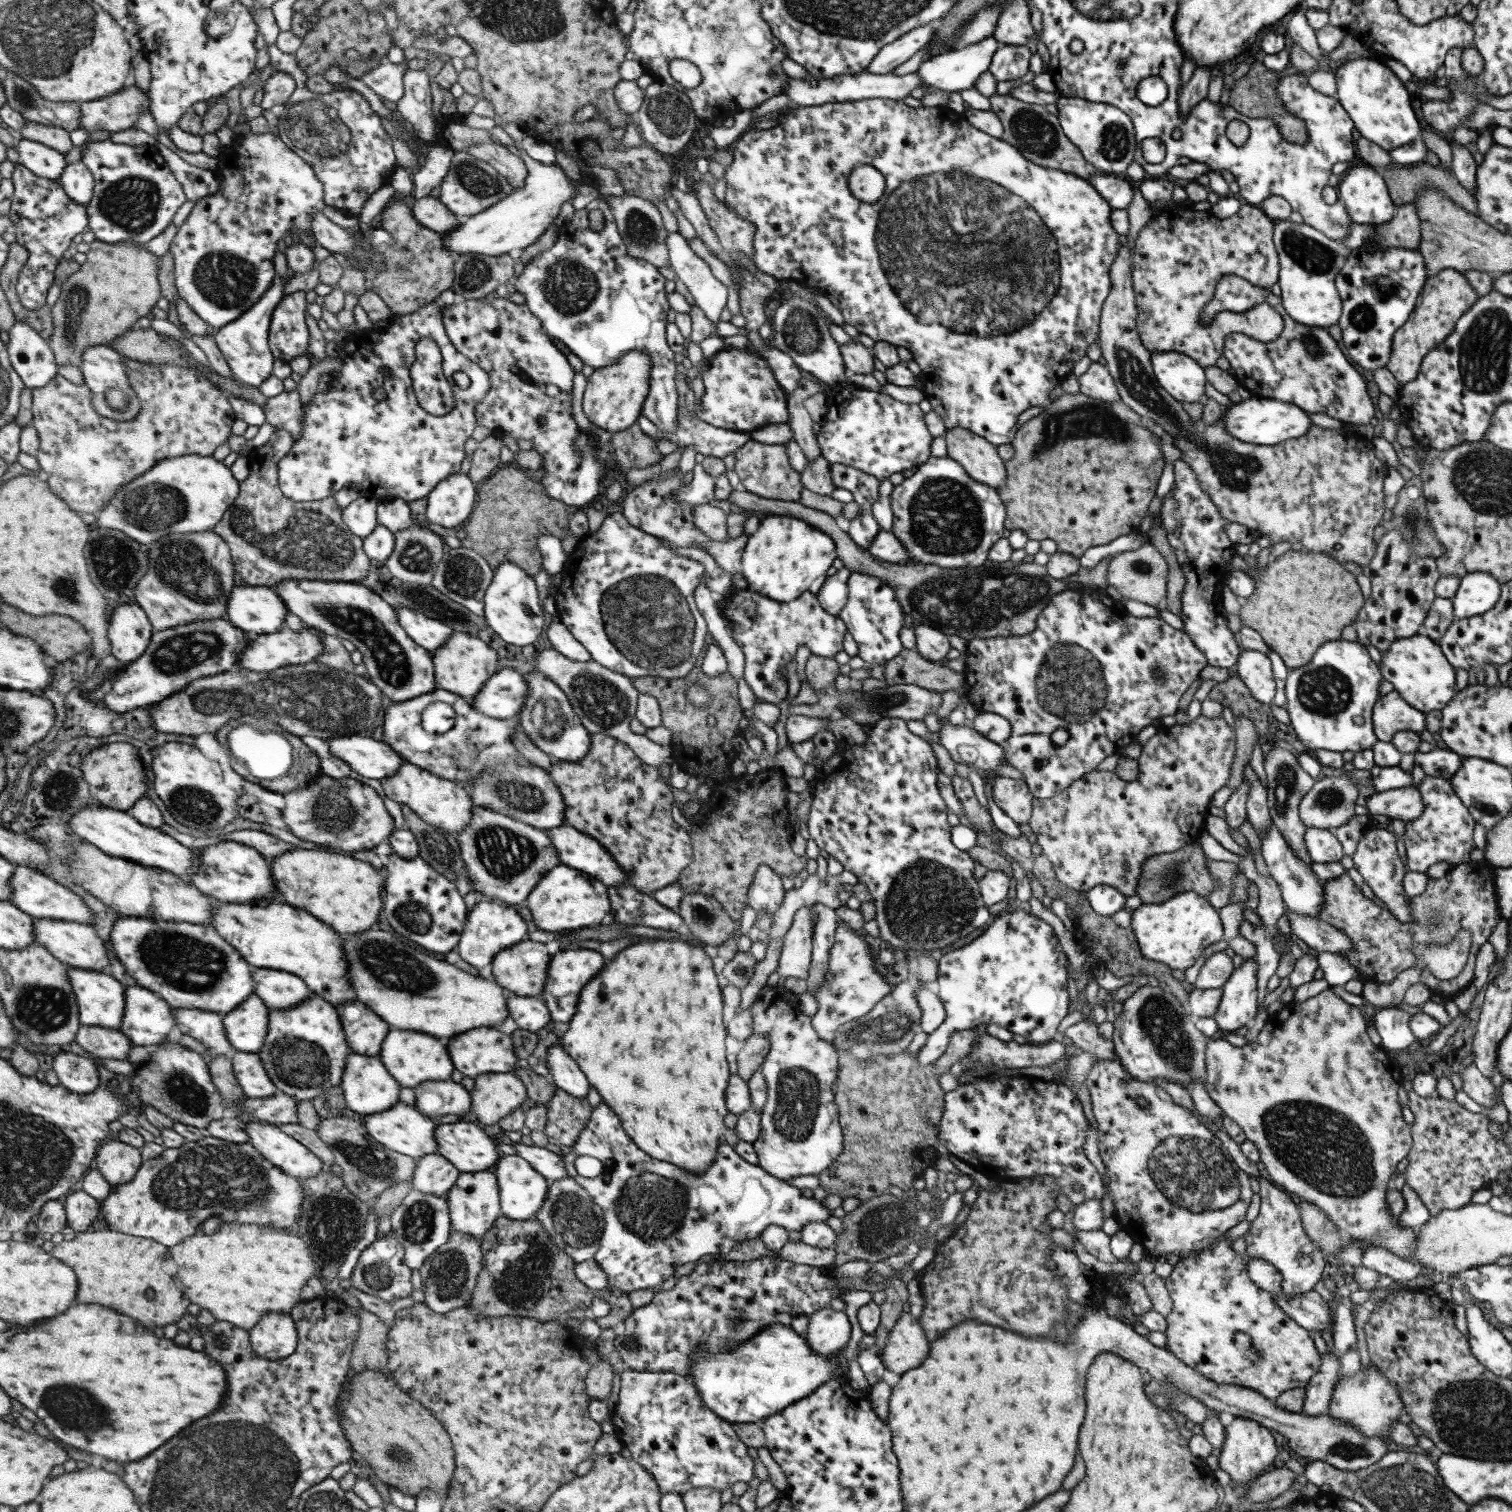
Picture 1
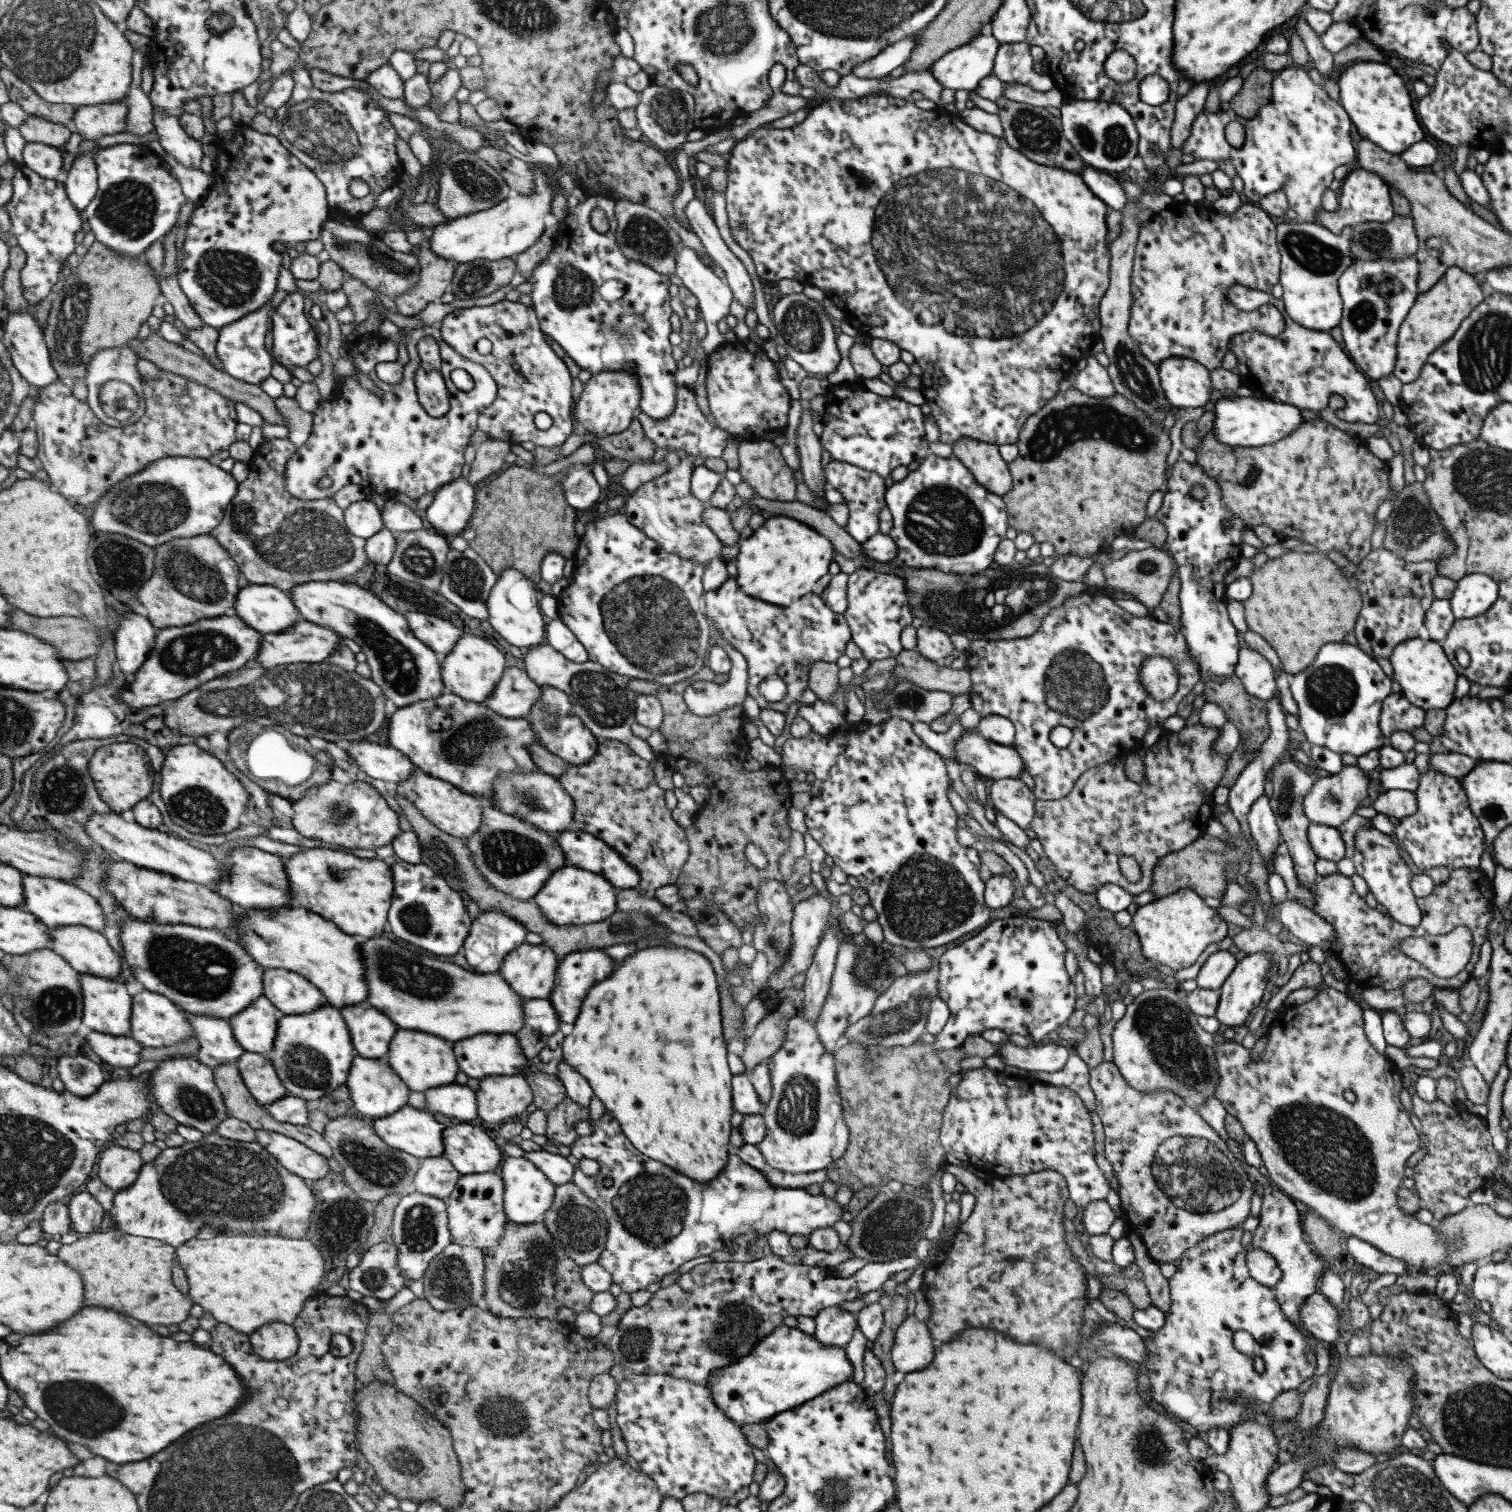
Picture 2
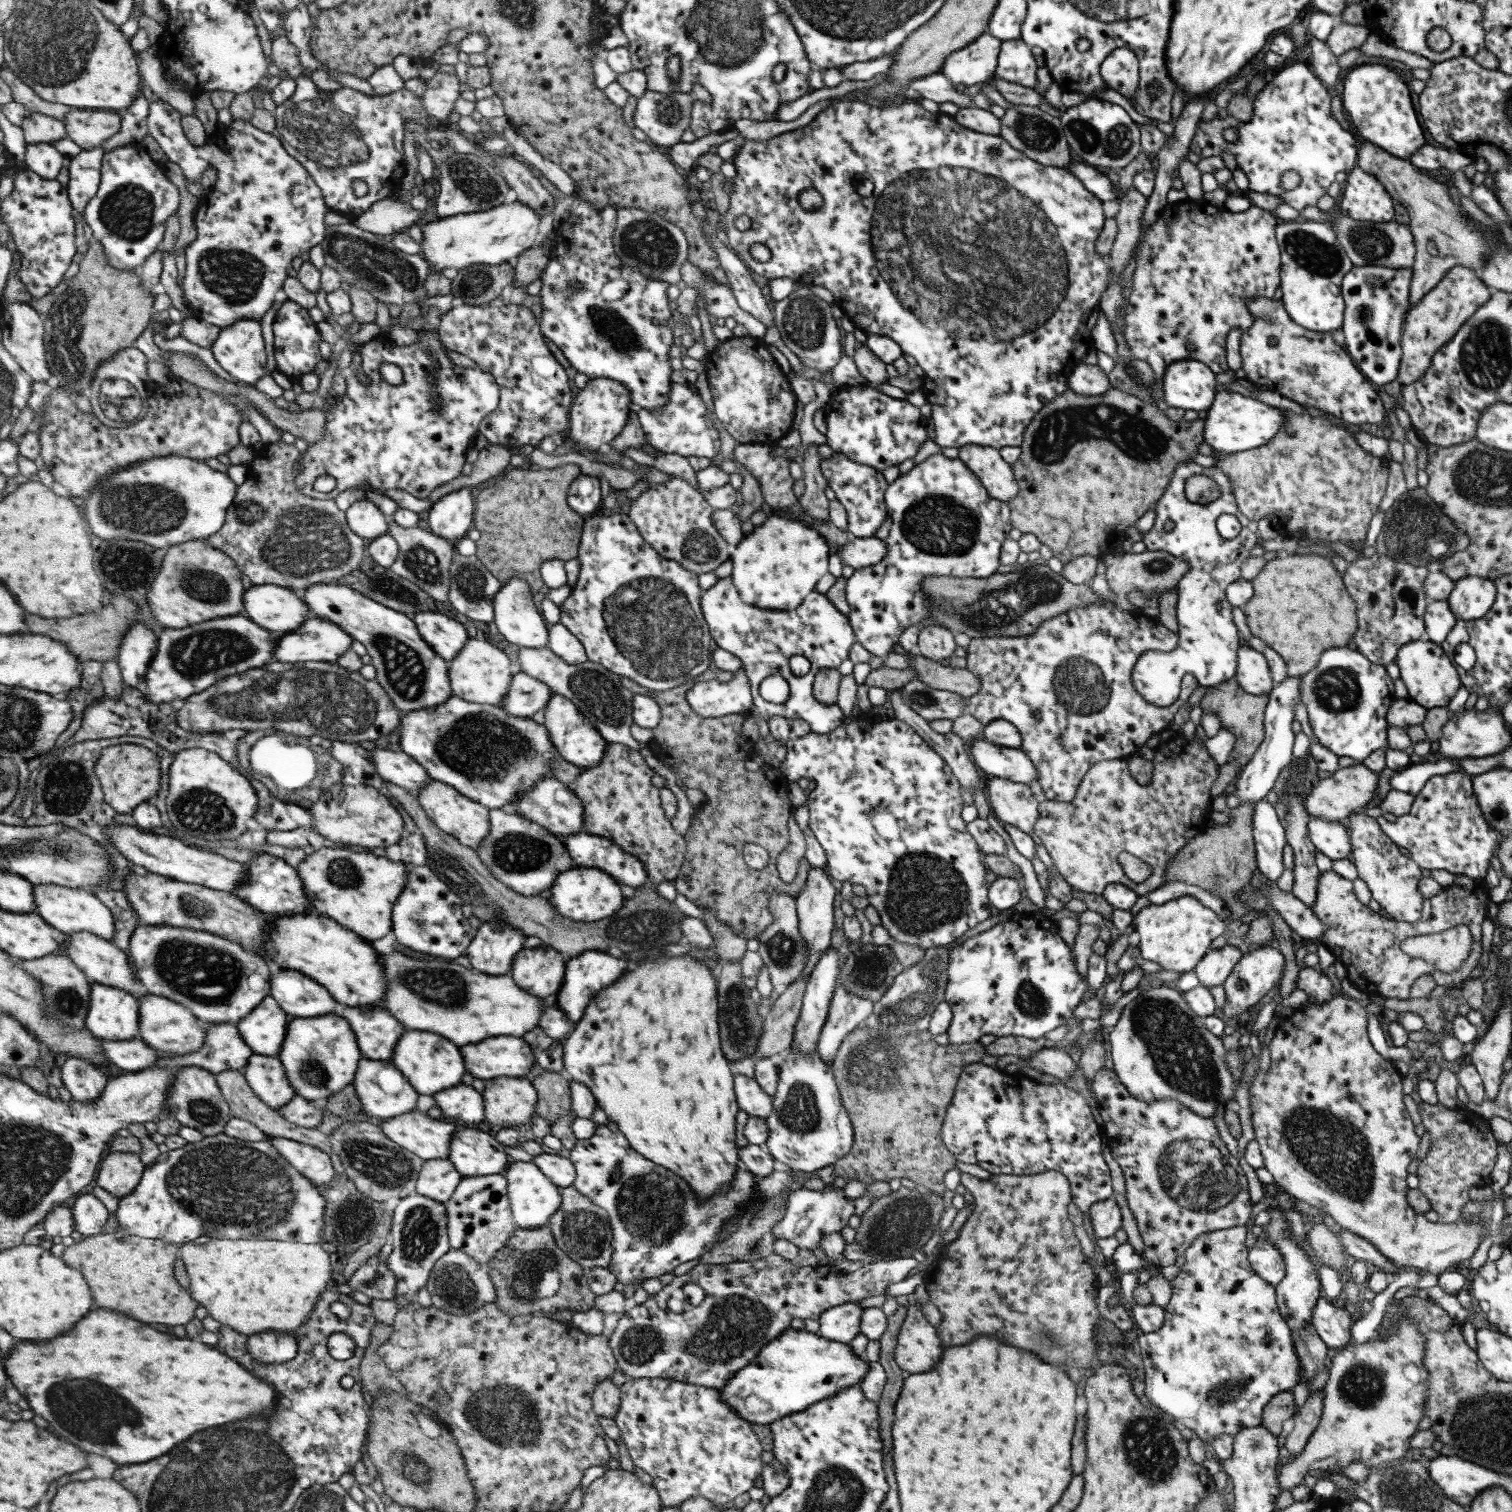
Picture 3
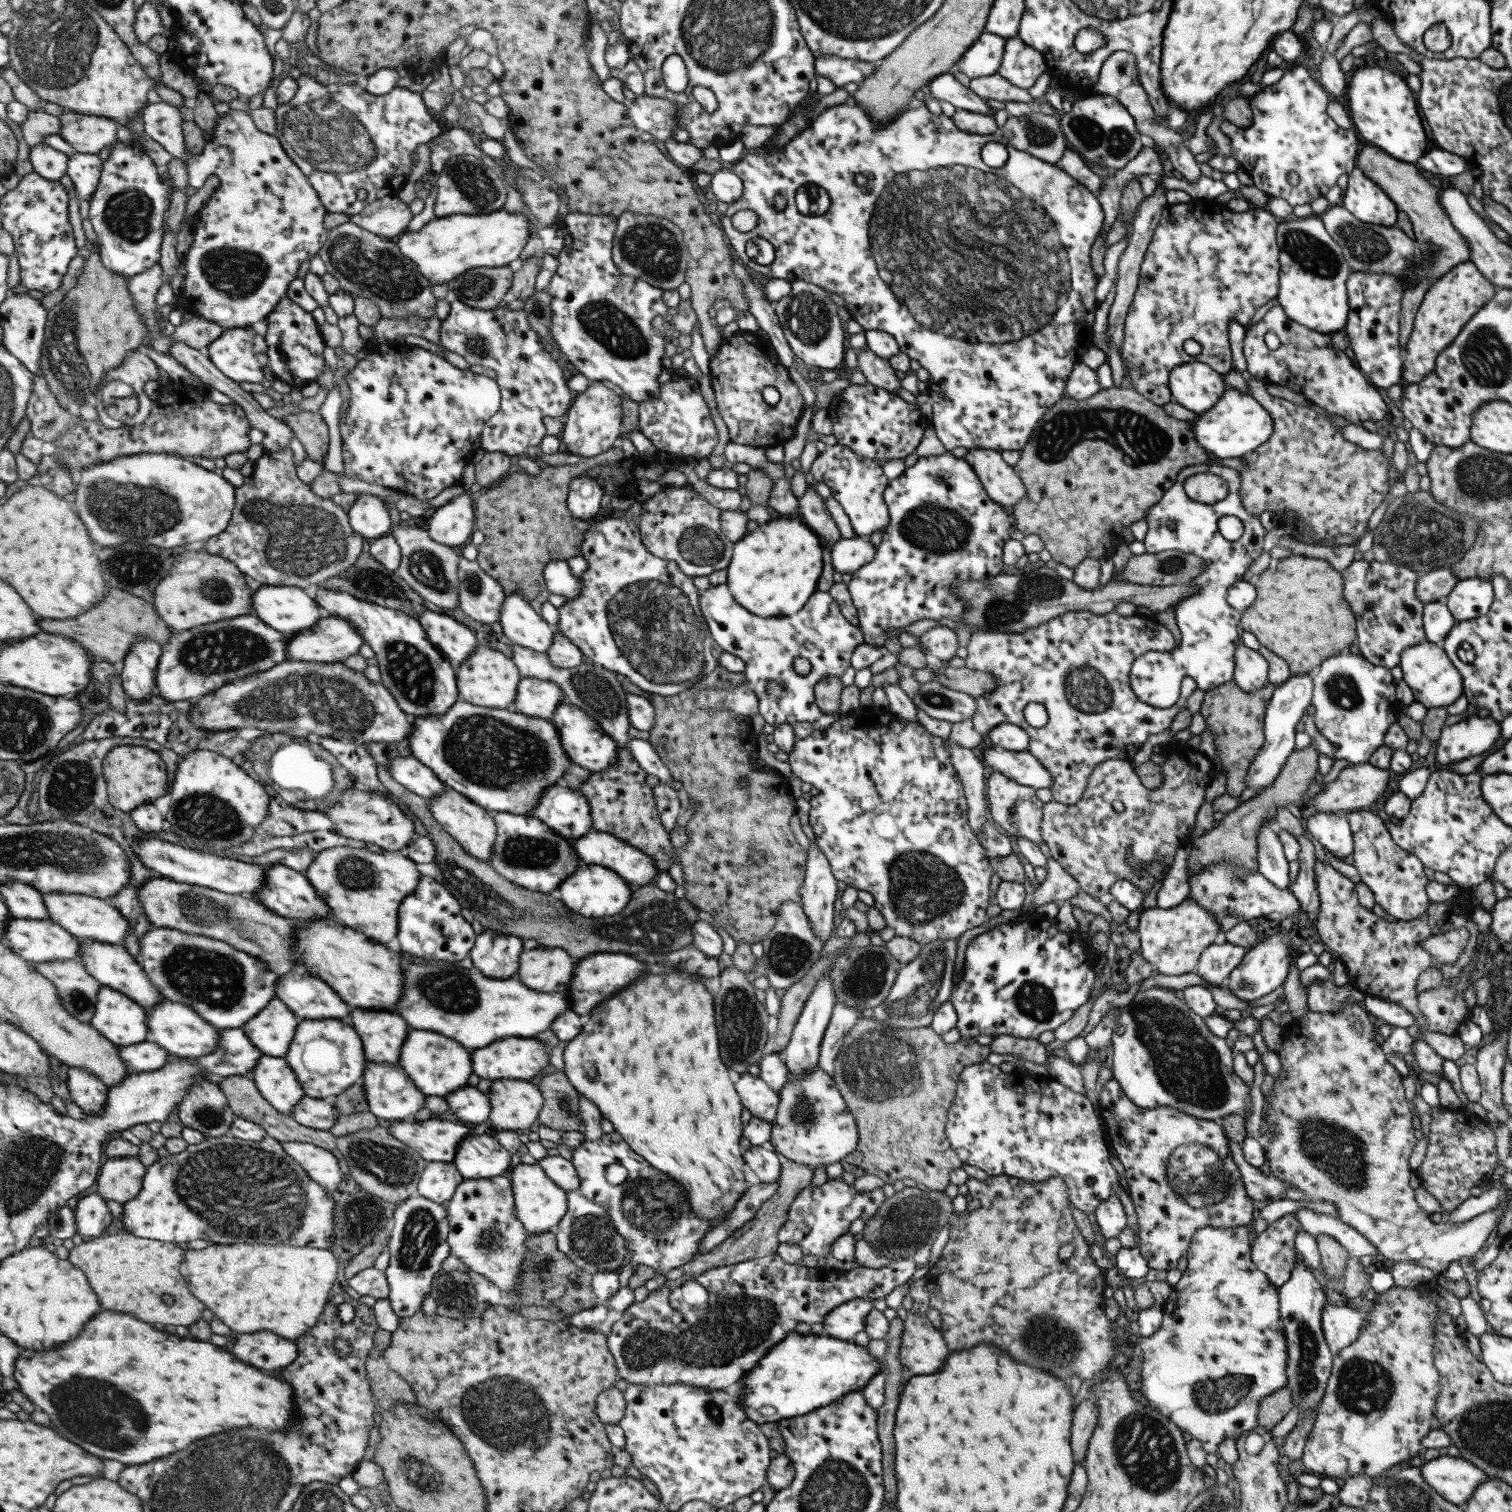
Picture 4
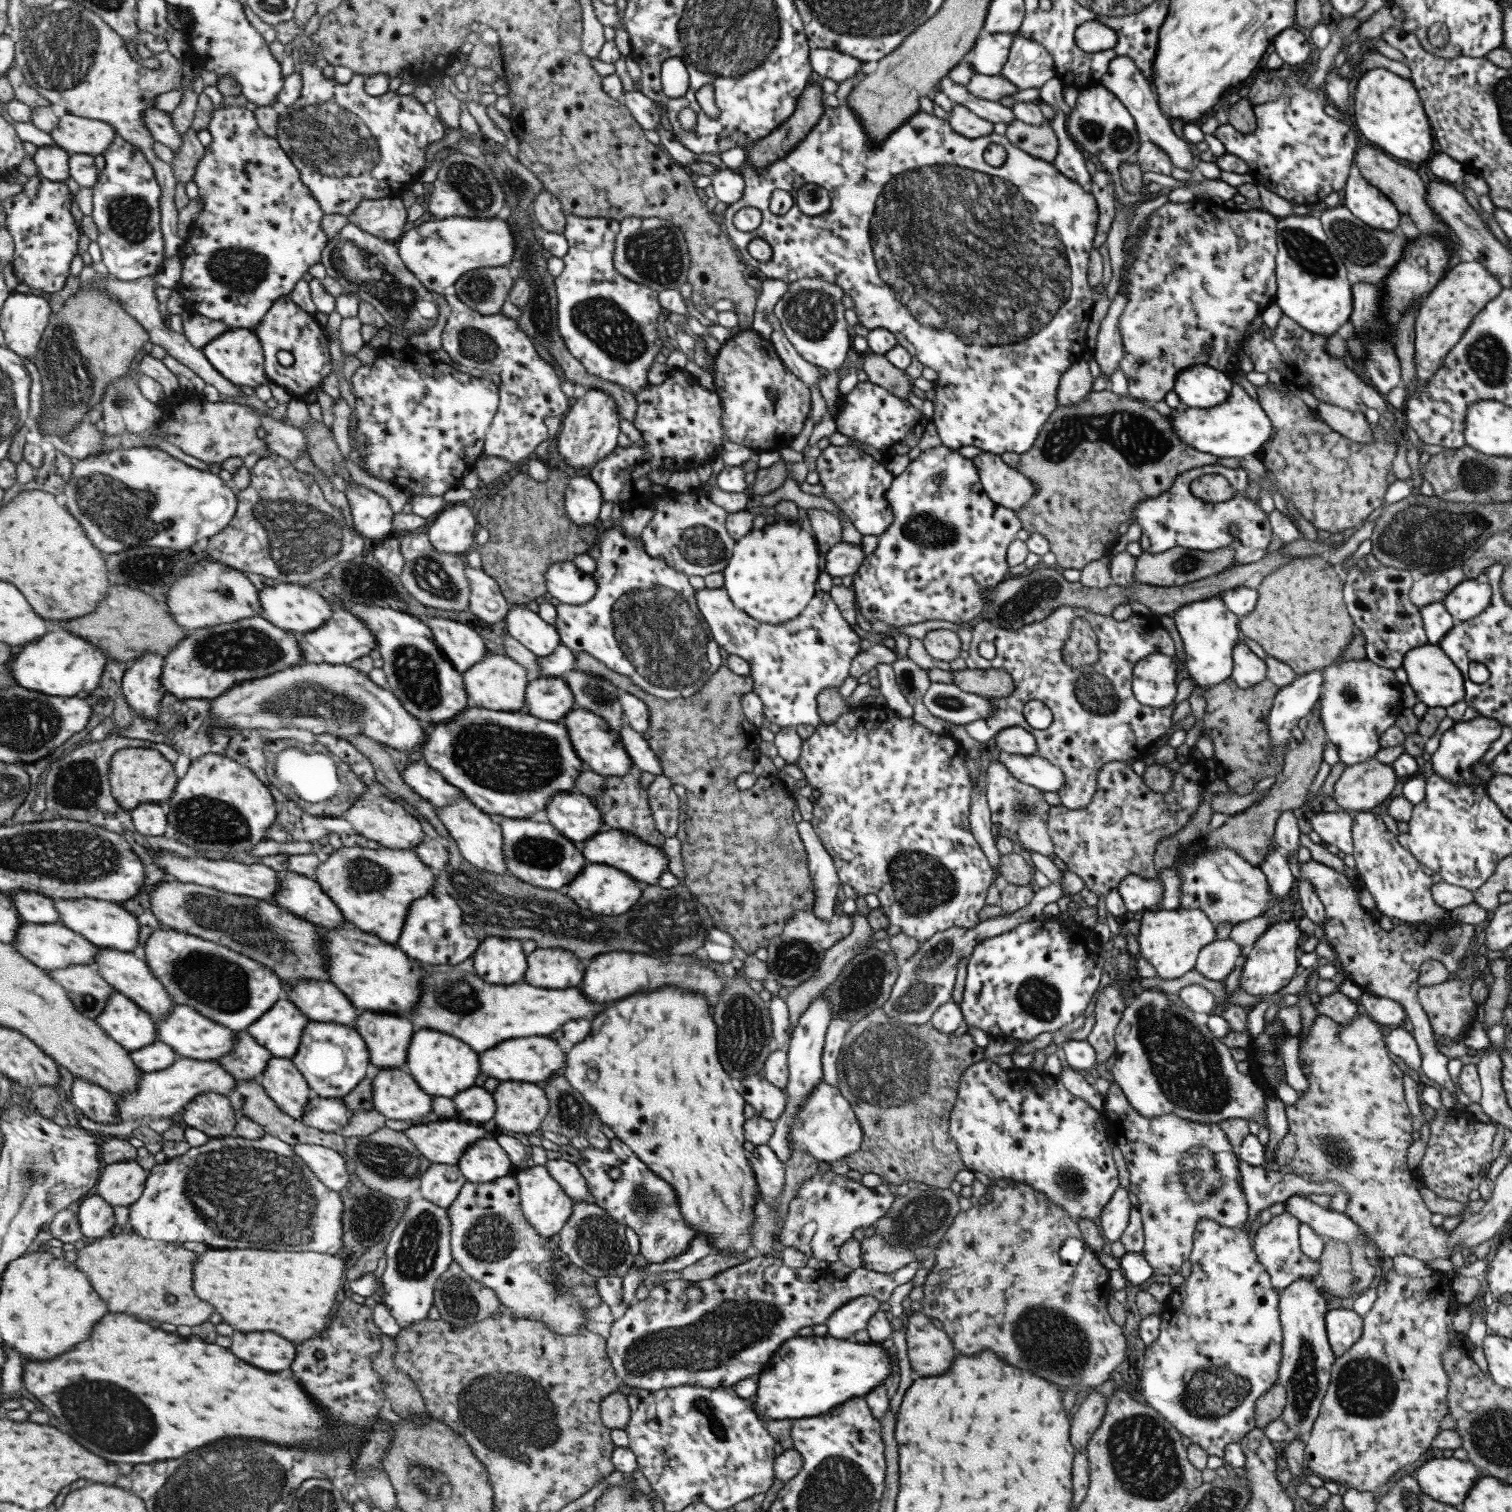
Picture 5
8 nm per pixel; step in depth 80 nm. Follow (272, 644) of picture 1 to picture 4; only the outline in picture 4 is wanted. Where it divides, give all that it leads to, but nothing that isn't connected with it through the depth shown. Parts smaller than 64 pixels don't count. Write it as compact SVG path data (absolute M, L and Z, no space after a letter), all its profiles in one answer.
M328 615L313 627L290 637L288 658L303 662L344 663L365 644L353 625Z

